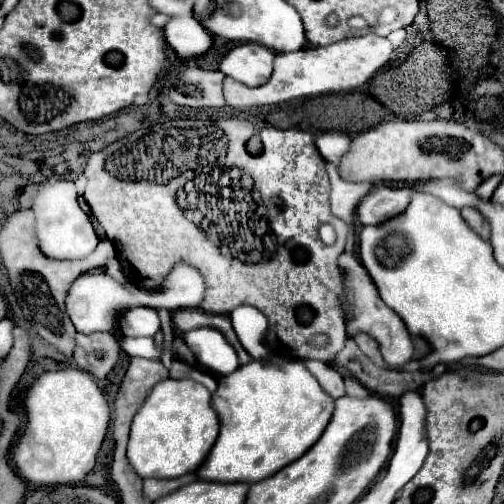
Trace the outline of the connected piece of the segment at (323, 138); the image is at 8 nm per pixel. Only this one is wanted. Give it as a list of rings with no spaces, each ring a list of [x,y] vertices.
[[[337,132],[315,134],[315,146],[319,148],[321,156],[335,166],[339,166],[339,160],[345,154],[345,150],[349,150],[349,144],[351,144],[351,136],[347,134],[337,134]]]

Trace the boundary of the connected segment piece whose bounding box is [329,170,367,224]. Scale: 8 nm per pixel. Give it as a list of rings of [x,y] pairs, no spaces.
[[[335,170],[329,172],[331,172],[331,212],[337,218],[345,220],[347,224],[353,224],[355,206],[367,194],[367,186],[345,182],[339,178]]]

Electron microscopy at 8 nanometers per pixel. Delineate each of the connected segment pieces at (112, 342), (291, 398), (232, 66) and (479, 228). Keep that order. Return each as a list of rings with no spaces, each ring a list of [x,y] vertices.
[[[109,332],[77,334],[77,346],[73,358],[77,366],[95,378],[105,378],[119,358],[119,344]]]
[[[251,360],[245,366],[239,366],[233,374],[219,378],[219,388],[213,392],[211,408],[219,414],[219,436],[203,460],[203,464],[195,470],[199,480],[207,482],[259,482],[273,476],[283,466],[301,458],[313,442],[321,436],[329,422],[329,414],[333,412],[333,398],[323,392],[315,376],[303,366],[301,360]]]
[[[247,42],[231,48],[223,56],[219,70],[245,86],[261,86],[271,78],[273,58],[273,50],[261,44]]]
[[[465,208],[465,210],[461,210],[461,216],[477,236],[481,236],[483,240],[489,240],[489,226],[487,226],[485,218],[481,218],[481,214],[477,214],[477,210]]]

